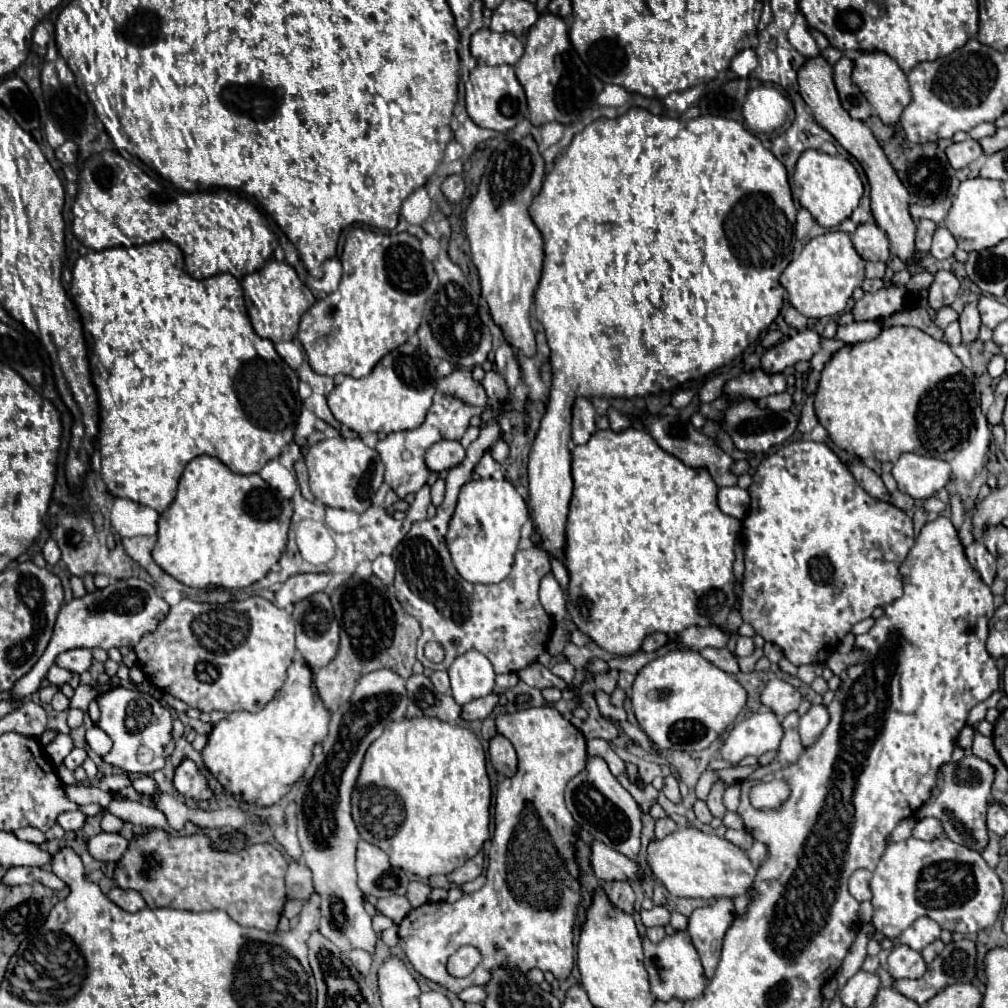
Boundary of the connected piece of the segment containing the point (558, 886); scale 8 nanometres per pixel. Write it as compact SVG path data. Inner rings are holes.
M552 706L530 707L514 712L502 712L496 716L496 732L506 736L518 752L518 772L512 778L502 778L496 792L496 830L490 848L490 862L486 872L486 884L472 894L464 894L456 902L426 902L408 912L398 924L400 950L410 964L424 978L460 994L468 986L486 986L496 968L528 972L532 968L550 970L556 980L566 980L574 966L574 942L572 926L576 906L580 902L578 864L574 862L572 830L574 818L564 804L566 782L582 772L586 762L586 740L578 728L574 728ZM460 946L476 946L482 954L482 962L466 978L454 978L446 970L446 962Z

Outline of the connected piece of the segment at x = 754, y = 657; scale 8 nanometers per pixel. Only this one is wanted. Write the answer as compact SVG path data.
M758 648L758 650L754 652L754 654L750 654L750 656L744 656L744 658L738 658L738 664L740 664L740 670L742 670L742 672L752 672L760 656L762 656L762 650Z

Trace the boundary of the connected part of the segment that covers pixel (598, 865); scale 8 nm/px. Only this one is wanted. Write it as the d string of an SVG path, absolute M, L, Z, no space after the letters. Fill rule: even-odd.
M592 840L590 844L590 864L594 870L594 876L604 880L604 882L614 882L614 880L636 880L640 870L634 860L626 858L624 854L616 852L614 848L606 846L600 840Z

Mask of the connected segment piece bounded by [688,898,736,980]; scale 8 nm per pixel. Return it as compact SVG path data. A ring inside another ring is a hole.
M726 898L716 900L716 904L712 906L696 908L690 914L688 932L702 958L702 966L706 970L708 980L714 976L714 970L720 962L722 940L724 940L726 930L732 926L734 918L736 918L734 904Z

